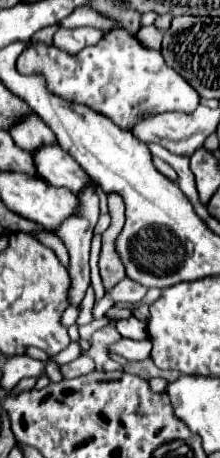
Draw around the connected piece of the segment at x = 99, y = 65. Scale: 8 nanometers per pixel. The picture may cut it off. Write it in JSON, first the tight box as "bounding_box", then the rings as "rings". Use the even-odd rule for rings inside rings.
{"bounding_box":[17,29,199,129],"rings":[[[115,29],[105,33],[105,37],[91,47],[85,47],[85,51],[79,51],[75,55],[67,51],[53,49],[53,45],[47,45],[41,41],[31,41],[27,49],[19,55],[17,59],[17,71],[23,75],[43,75],[47,81],[47,89],[61,99],[69,99],[73,103],[83,103],[91,107],[93,111],[99,111],[101,115],[107,115],[113,123],[117,123],[123,129],[133,129],[139,119],[145,119],[149,115],[159,115],[167,111],[179,111],[179,113],[193,113],[199,105],[199,95],[197,91],[173,69],[167,67],[161,51],[143,47],[139,43],[137,35],[131,35],[127,29]]]}

